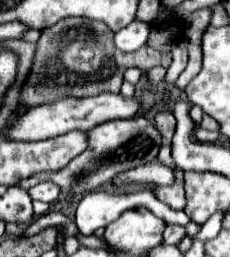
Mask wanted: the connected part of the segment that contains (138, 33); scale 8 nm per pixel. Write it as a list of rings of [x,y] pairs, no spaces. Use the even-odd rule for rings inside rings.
[[[133,20],[127,28],[115,32],[113,40],[121,52],[135,52],[137,48],[147,44],[147,36],[149,36],[149,26],[141,24],[139,20]]]

